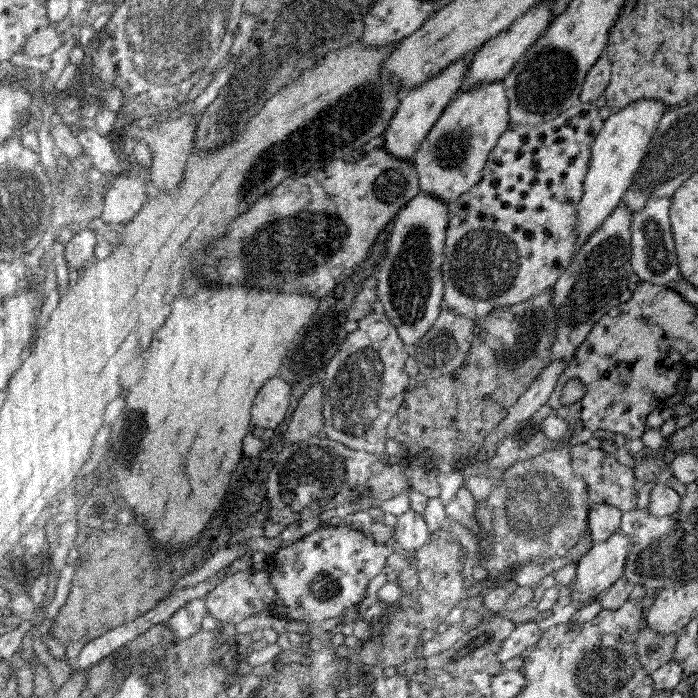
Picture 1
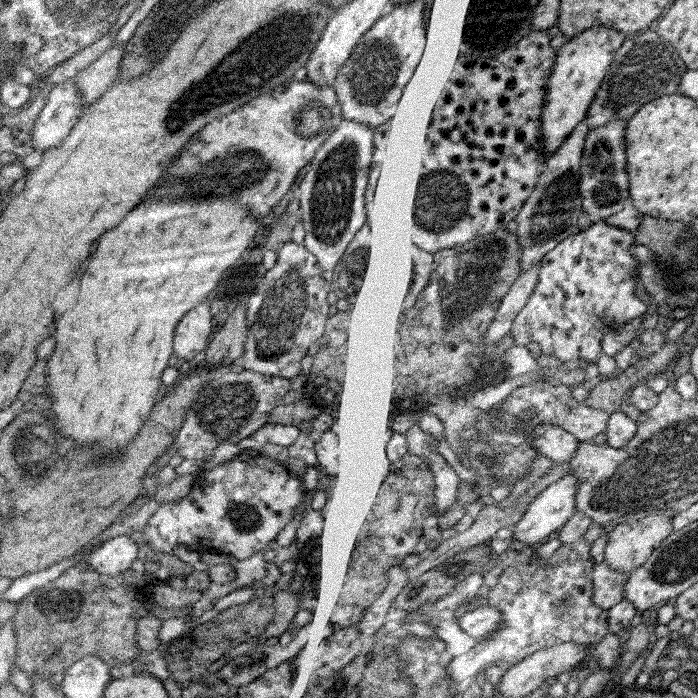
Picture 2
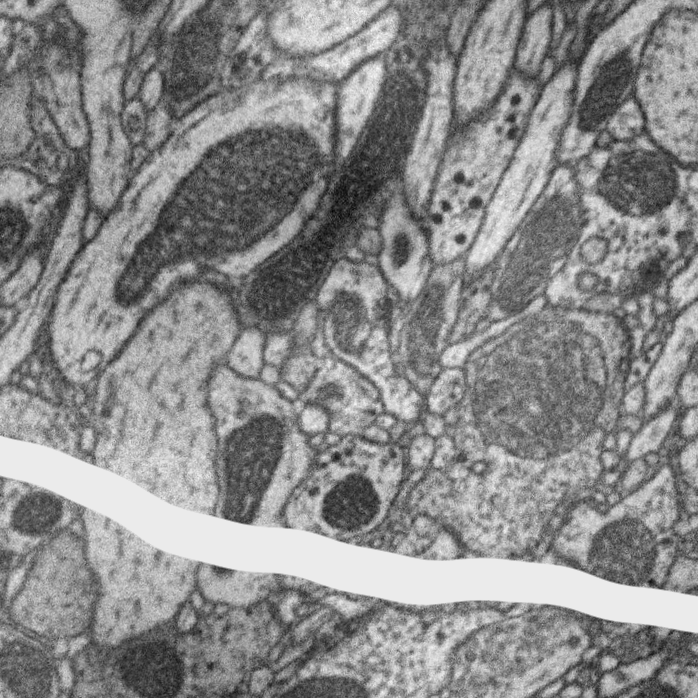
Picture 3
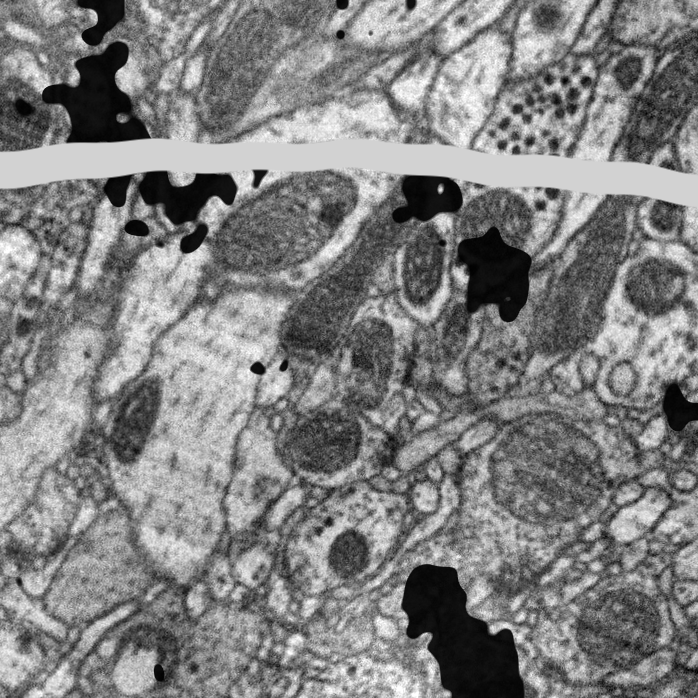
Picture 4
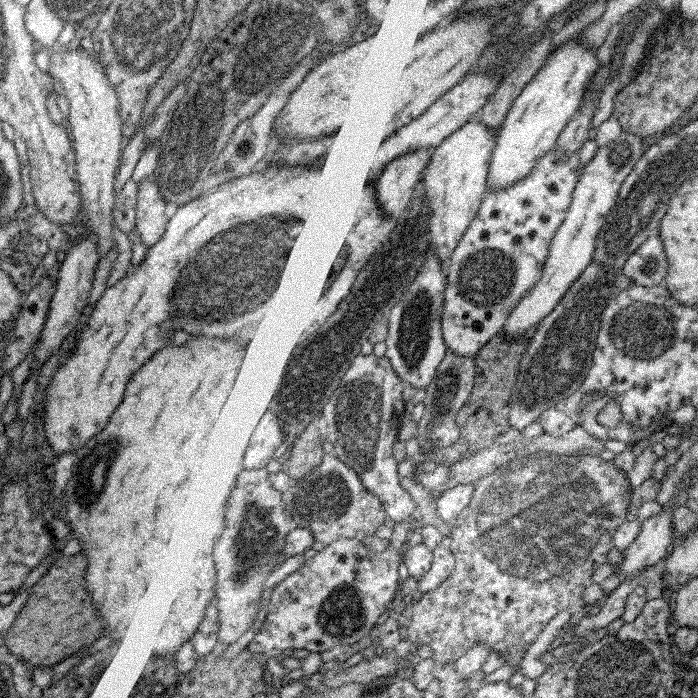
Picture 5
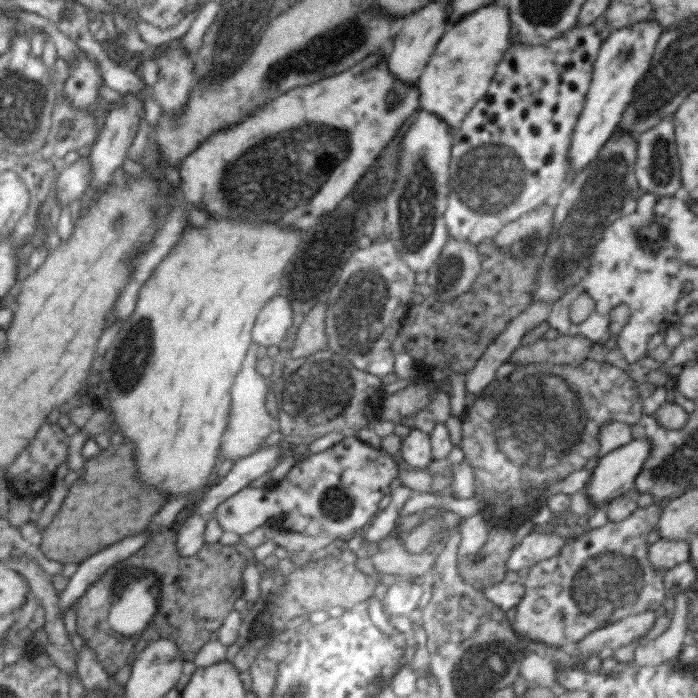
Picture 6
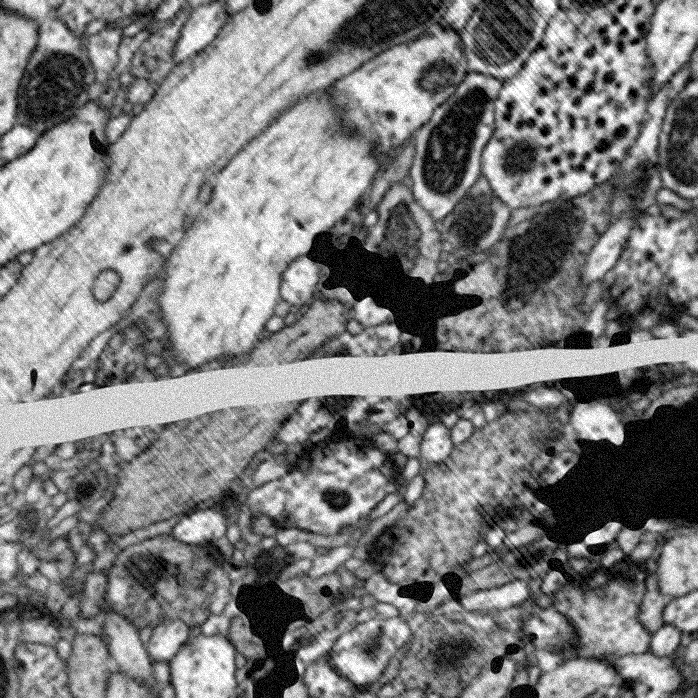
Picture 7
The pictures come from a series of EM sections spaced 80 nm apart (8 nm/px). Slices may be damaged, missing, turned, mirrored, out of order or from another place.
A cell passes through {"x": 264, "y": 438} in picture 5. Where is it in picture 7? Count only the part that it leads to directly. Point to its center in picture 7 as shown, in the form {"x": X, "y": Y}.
{"x": 301, "y": 281}

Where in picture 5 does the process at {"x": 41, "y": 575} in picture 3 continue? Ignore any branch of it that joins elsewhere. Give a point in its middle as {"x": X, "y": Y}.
{"x": 59, "y": 620}

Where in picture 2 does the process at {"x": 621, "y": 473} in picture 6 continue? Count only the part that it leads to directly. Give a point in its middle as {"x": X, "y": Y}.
{"x": 557, "y": 505}

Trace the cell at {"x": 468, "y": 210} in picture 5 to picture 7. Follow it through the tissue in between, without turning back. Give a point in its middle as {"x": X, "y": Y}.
{"x": 512, "y": 24}

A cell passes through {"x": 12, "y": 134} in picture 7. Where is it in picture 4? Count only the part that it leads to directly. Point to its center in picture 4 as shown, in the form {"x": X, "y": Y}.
{"x": 16, "y": 255}

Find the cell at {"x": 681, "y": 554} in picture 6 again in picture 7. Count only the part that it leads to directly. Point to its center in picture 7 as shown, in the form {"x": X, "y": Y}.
{"x": 651, "y": 611}

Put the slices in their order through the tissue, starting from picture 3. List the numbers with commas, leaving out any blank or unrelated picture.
3, 5, 4, 6, 1, 2, 7

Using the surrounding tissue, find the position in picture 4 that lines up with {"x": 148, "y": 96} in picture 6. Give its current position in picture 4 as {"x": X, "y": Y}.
{"x": 153, "y": 118}

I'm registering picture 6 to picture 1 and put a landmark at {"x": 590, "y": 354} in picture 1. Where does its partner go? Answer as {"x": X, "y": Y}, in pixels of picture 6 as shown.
{"x": 594, "y": 267}

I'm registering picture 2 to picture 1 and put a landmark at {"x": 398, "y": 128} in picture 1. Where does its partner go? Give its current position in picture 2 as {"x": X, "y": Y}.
{"x": 318, "y": 62}

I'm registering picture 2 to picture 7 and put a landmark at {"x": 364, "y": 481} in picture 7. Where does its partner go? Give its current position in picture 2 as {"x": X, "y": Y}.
{"x": 265, "y": 492}

